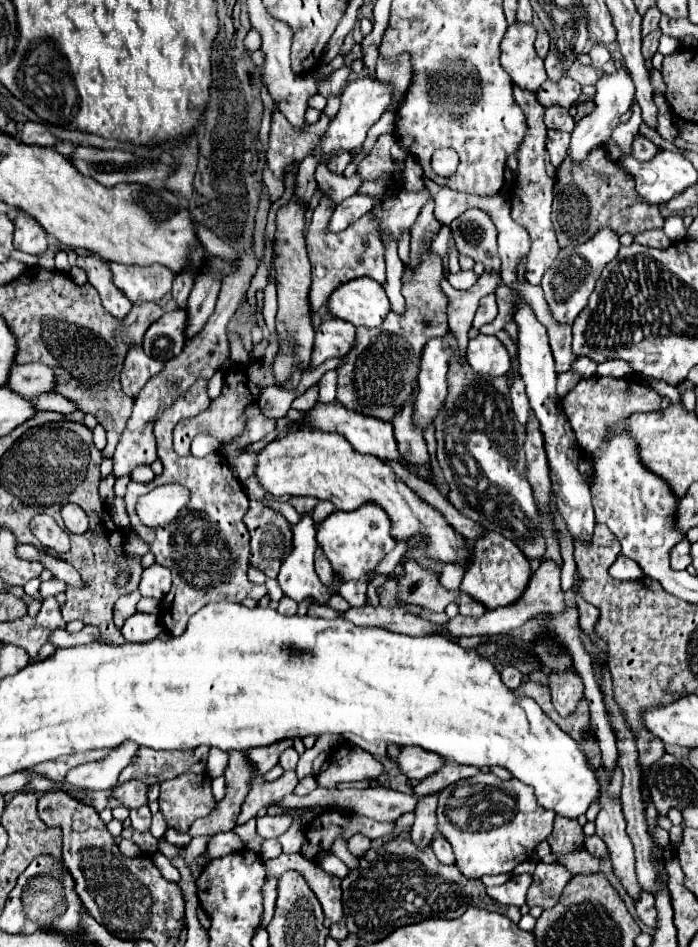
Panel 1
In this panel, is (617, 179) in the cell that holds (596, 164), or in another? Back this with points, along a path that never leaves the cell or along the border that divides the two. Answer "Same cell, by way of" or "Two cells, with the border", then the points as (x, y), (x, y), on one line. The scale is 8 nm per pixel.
Same cell, by way of (610, 170)

